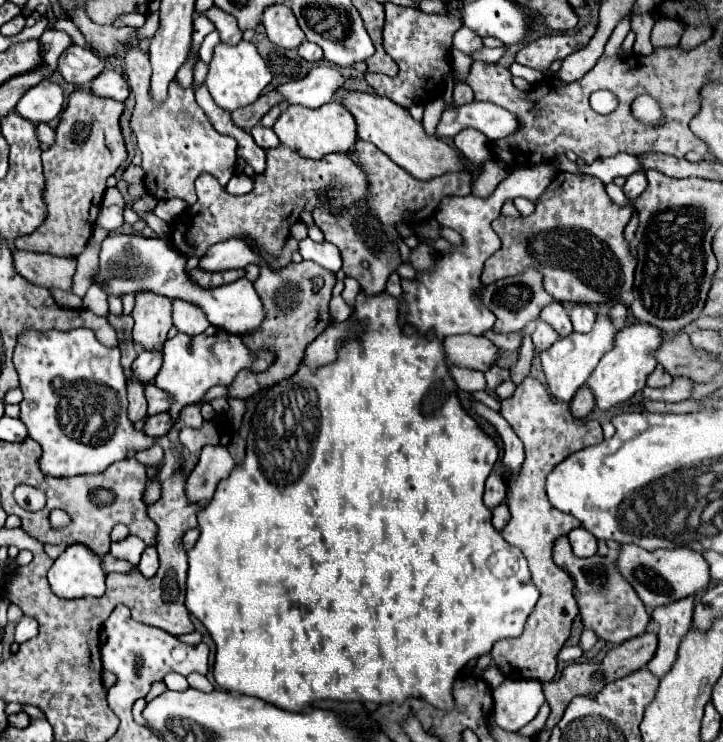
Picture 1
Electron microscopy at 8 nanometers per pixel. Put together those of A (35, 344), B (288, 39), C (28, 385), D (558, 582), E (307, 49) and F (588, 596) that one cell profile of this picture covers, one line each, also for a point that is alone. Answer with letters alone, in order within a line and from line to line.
A C
B
D
E
F

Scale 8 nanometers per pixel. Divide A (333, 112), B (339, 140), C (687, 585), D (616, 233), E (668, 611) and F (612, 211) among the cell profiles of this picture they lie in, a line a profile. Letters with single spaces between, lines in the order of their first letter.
A B
C
D F
E

